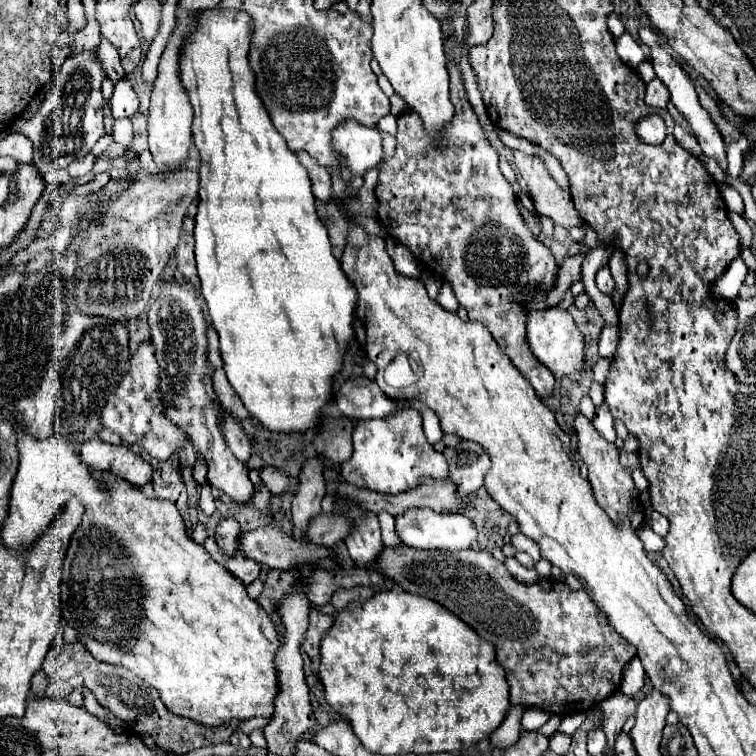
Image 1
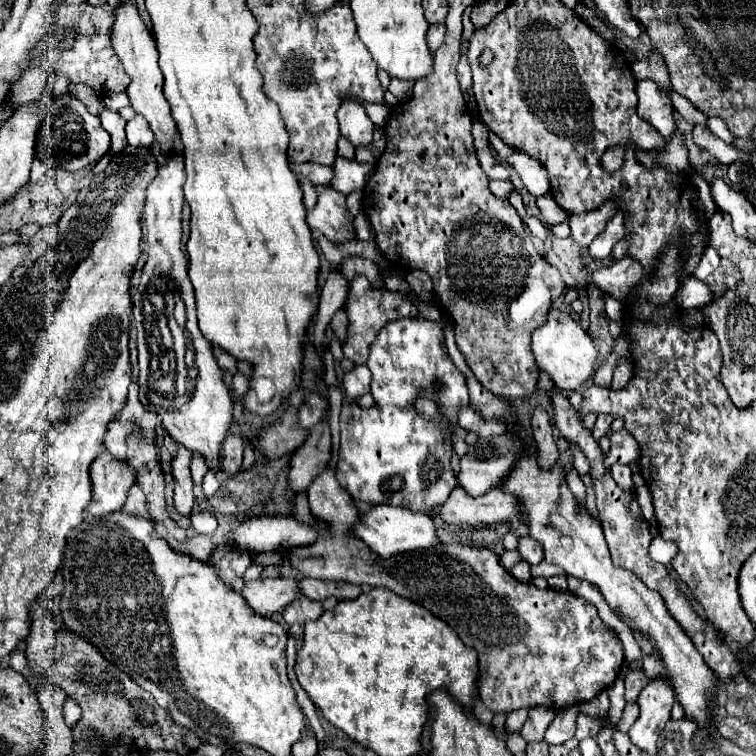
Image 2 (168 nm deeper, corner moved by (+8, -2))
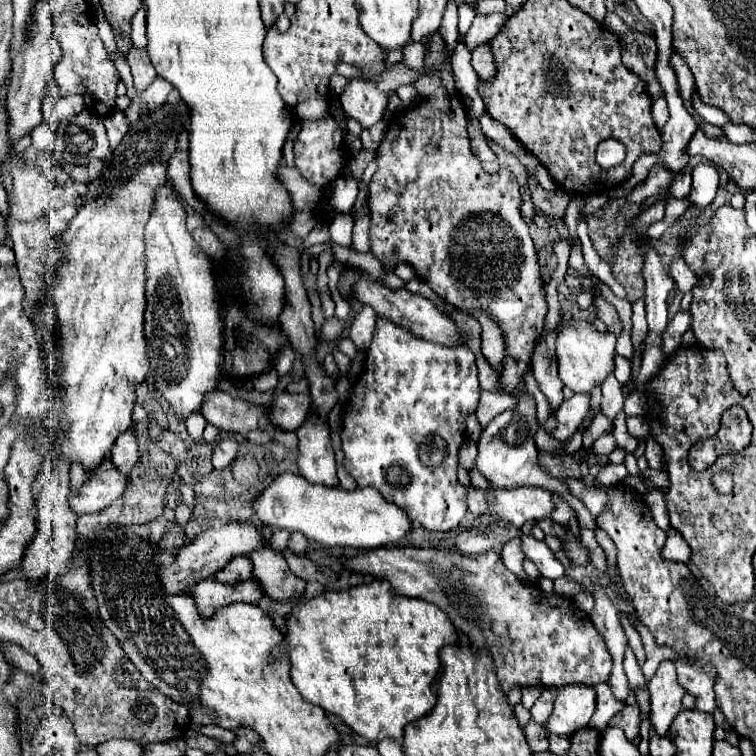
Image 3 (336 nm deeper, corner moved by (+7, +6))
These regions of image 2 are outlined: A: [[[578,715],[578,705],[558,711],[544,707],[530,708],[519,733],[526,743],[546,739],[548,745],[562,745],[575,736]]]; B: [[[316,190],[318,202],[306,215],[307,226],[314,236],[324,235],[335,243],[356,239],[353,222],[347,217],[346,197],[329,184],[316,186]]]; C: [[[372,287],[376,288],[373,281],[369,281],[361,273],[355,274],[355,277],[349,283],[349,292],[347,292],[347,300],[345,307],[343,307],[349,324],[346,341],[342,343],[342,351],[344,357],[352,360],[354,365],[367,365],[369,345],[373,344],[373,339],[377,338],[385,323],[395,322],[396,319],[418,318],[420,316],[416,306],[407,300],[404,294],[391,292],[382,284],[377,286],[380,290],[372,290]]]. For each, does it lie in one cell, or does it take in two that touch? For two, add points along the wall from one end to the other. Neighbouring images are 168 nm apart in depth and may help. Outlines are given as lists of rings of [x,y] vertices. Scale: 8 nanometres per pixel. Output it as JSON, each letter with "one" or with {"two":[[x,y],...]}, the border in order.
{"A":{"two":[[555,711],[552,721],[544,732],[545,738]]},"B":"one","C":"one"}

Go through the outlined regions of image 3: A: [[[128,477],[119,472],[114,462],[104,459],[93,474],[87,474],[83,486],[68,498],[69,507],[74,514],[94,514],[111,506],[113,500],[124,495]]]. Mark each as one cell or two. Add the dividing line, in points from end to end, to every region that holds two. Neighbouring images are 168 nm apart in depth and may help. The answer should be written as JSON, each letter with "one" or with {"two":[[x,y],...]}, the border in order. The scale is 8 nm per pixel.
{"A":"one"}

